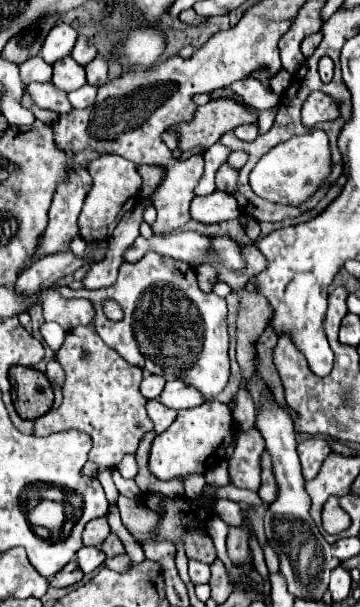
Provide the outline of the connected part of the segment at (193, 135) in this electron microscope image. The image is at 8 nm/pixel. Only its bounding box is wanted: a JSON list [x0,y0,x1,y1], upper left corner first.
[174,98,258,152]

